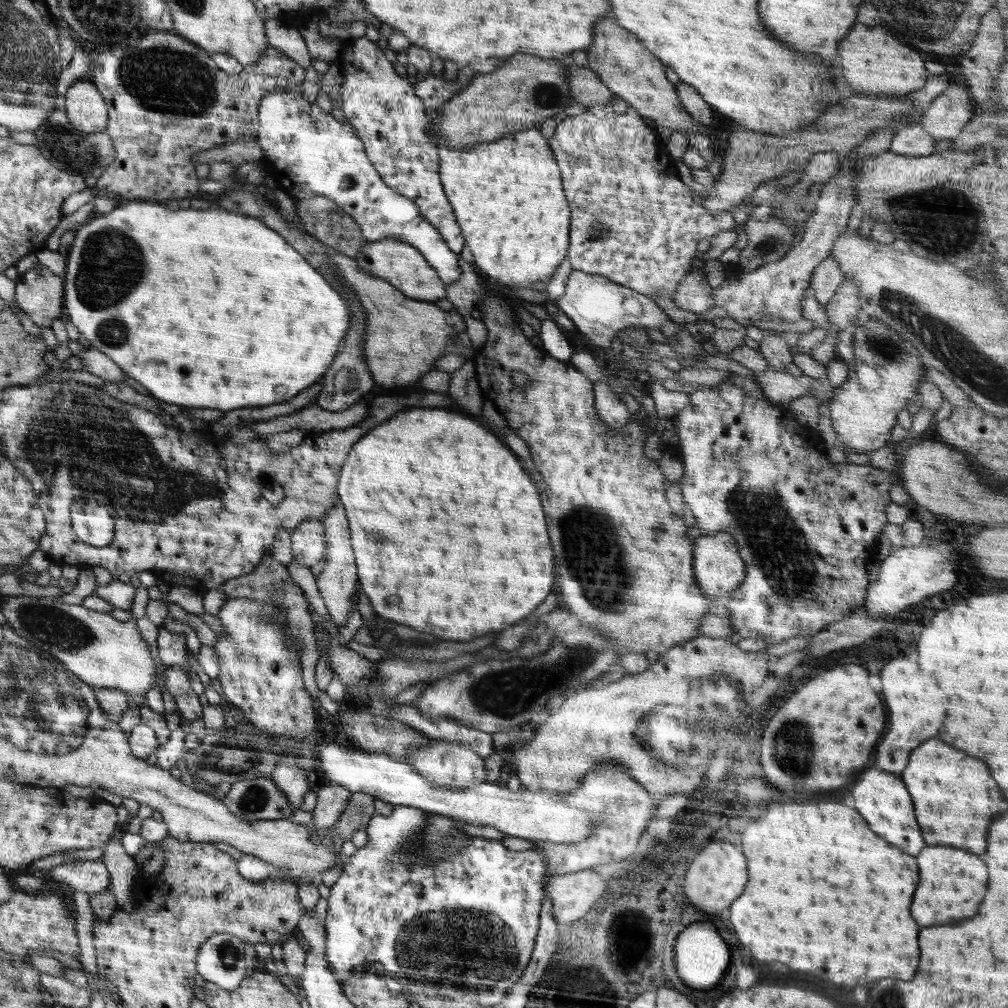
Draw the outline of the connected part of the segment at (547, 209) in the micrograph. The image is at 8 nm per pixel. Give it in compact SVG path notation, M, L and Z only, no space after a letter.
M534 128L510 134L496 142L476 144L466 152L449 149L442 139L436 143L441 183L452 204L458 226L462 228L462 236L466 238L466 246L474 254L476 270L482 276L488 274L509 286L531 288L536 282L548 283L568 254L570 210L564 198L558 166L546 138Z

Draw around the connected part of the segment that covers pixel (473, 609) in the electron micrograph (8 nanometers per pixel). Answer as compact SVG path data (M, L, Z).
M414 407L414 410L408 408L398 413L367 432L354 443L354 446L350 447L347 459L341 468L337 494L344 504L344 510L350 522L350 544L356 556L358 578L377 616L394 620L398 624L412 626L420 632L428 632L444 640L474 640L488 632L498 632L514 626L518 620L528 616L538 604L546 600L554 584L554 552L546 530L546 518L542 520L540 494L532 484L530 476L524 472L522 466L516 466L516 462L518 462L516 456L494 434L486 432L474 420L462 418L458 414L450 414L446 410L422 410L422 407Z

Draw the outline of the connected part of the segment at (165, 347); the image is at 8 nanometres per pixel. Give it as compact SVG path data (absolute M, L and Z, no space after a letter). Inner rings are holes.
M156 202L118 203L117 207L107 213L98 214L85 226L75 232L74 242L67 252L67 266L64 279L64 311L65 316L76 326L76 330L90 342L90 348L99 350L110 358L122 373L134 378L154 397L168 403L184 407L220 408L234 410L236 406L263 407L292 400L298 392L322 380L329 370L338 349L342 348L342 340L349 330L349 309L342 297L330 287L329 282L318 274L290 244L286 244L274 230L258 222L256 218L248 218L244 214L232 214L226 210L208 208L196 210L170 210ZM166 236L174 238L194 238L194 240L166 240Z

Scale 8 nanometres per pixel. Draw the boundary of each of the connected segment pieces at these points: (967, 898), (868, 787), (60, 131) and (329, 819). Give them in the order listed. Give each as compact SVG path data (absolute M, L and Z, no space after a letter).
M928 846L918 856L920 866L920 884L912 900L912 918L918 926L938 926L954 924L978 914L978 906L986 892L986 864L966 850L952 846Z
M870 768L862 776L858 776L852 788L852 798L854 798L854 808L862 814L862 818L868 822L870 830L874 830L878 836L882 836L886 842L898 846L900 850L916 856L926 844L922 840L920 828L914 818L914 808L912 808L912 798L906 792L906 786L894 776L894 773L874 770Z
M53 110L47 118L46 124L35 131L38 138L38 150L46 154L54 162L54 166L62 166L62 170L70 170L70 174L81 174L82 178L95 176L98 178L101 172L113 163L116 151L107 130L97 133L85 133L77 130L70 124L67 112Z
M324 783L315 789L318 798L316 807L312 811L313 820L306 825L308 831L319 828L326 830L336 824L353 793L350 789L333 783Z

